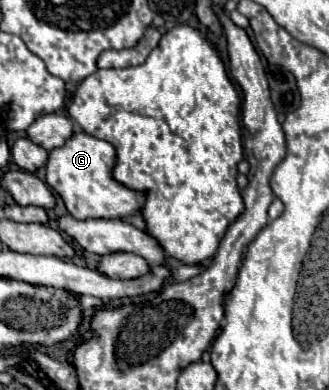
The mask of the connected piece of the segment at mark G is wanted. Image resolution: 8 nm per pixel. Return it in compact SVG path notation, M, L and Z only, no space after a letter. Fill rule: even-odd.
M74 131L70 139L50 151L46 163L46 183L62 197L68 213L76 219L118 219L138 213L144 205L144 193L126 189L112 179L116 151L108 141L96 139L84 131Z

